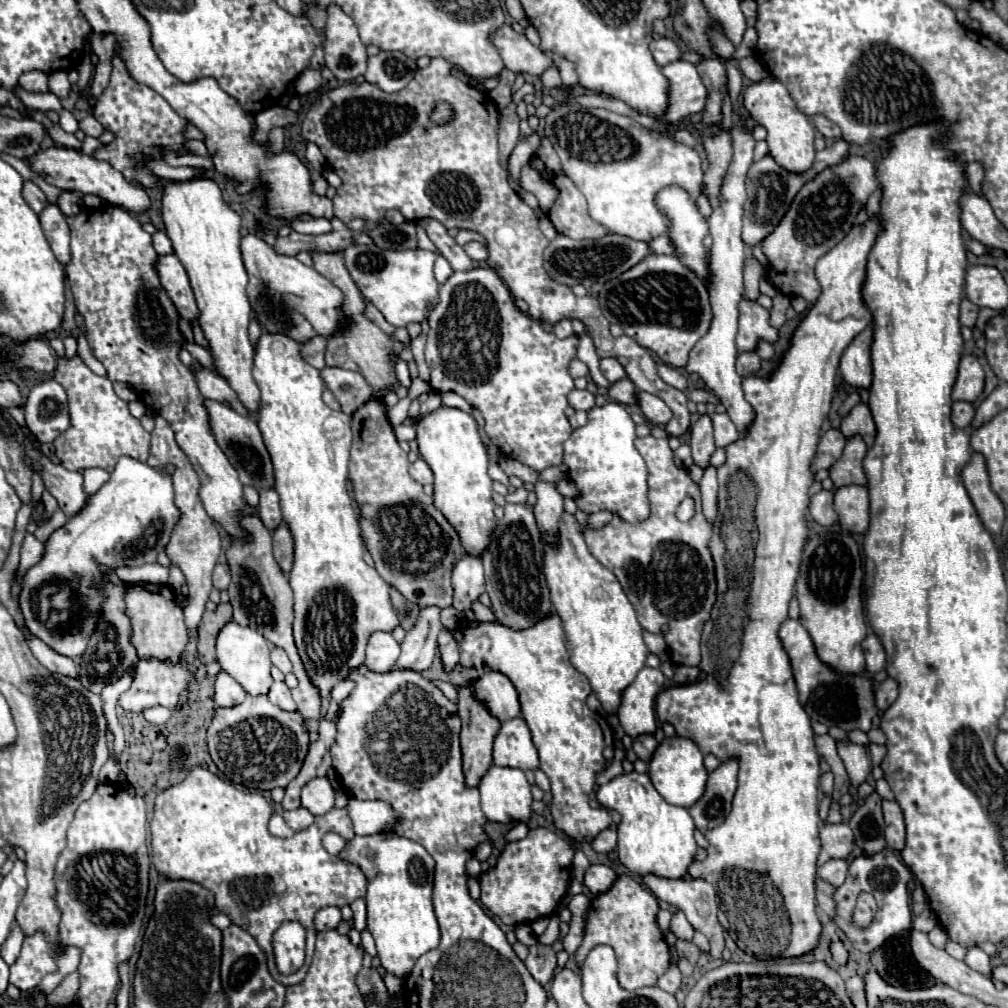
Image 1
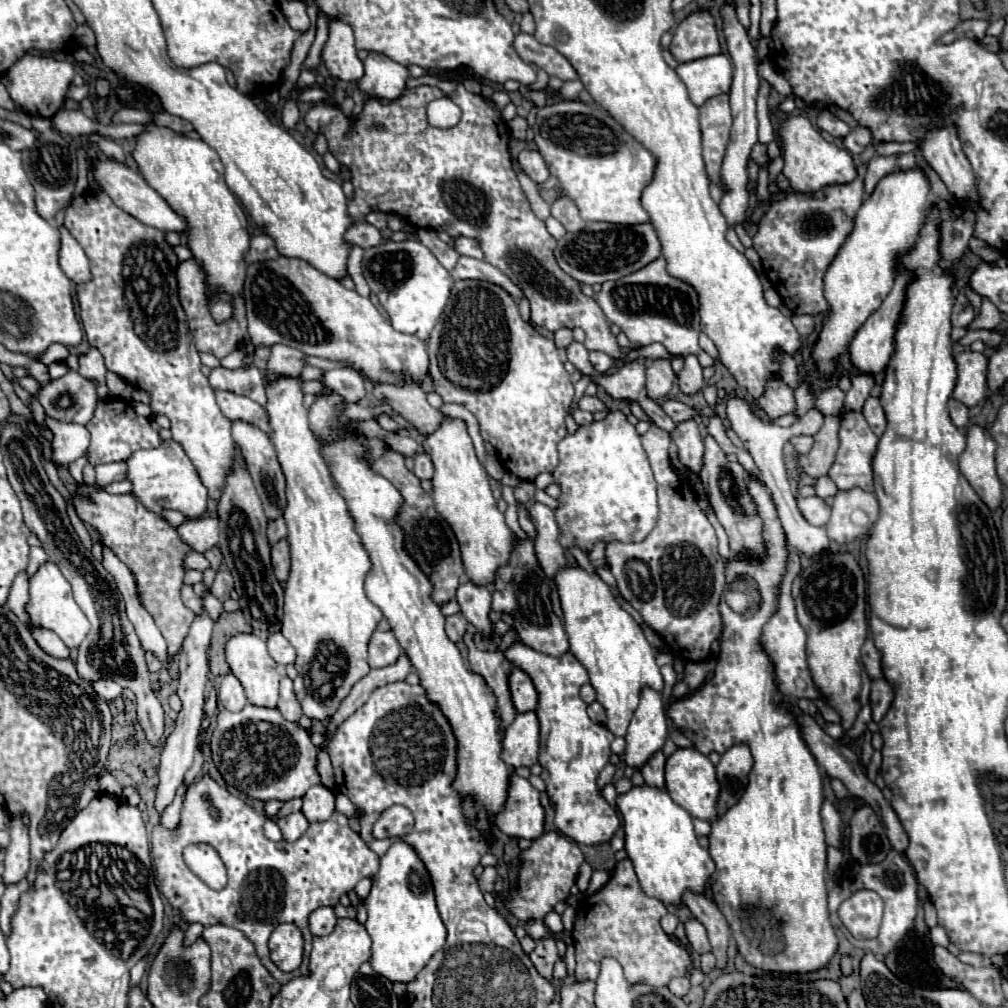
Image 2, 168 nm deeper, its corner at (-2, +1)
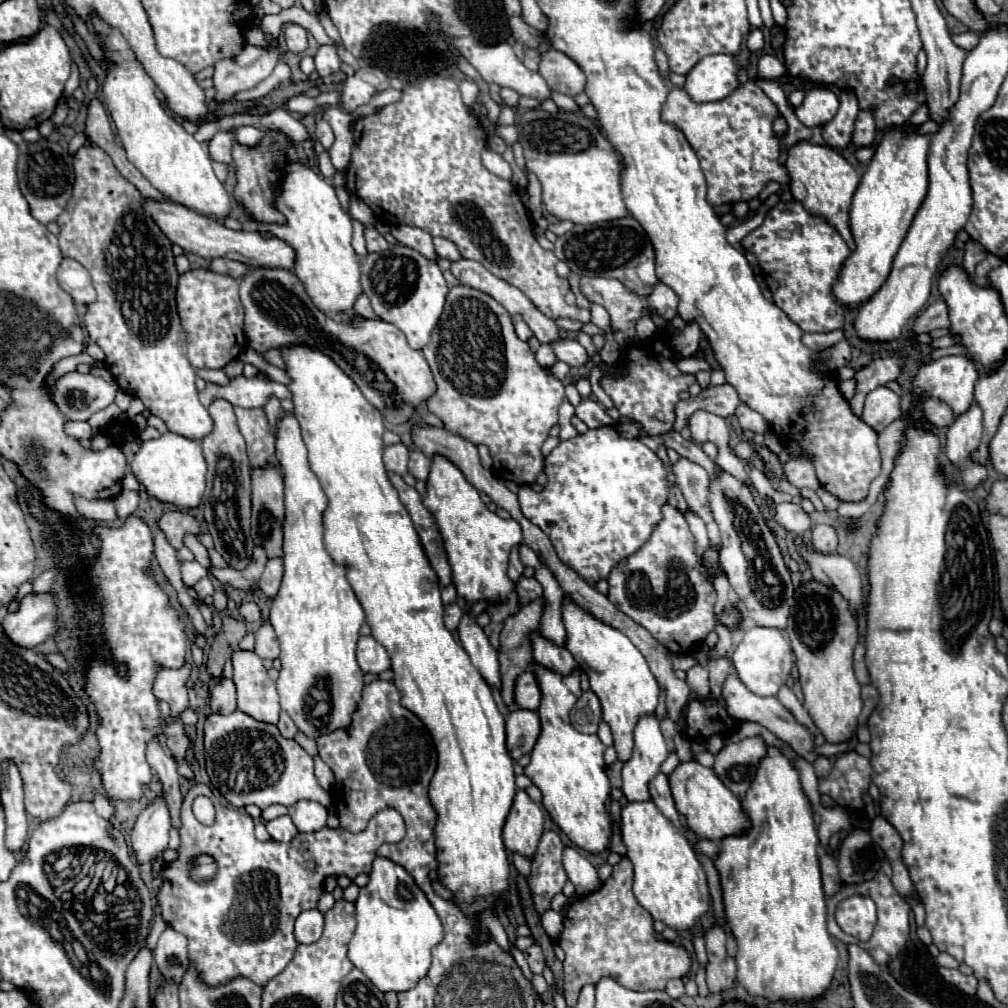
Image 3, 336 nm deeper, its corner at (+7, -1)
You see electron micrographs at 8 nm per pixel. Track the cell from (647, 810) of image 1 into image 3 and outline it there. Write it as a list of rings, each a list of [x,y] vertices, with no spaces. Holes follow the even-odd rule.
[[[647,800],[647,802],[629,802],[621,808],[621,834],[623,834],[623,844],[627,848],[627,858],[633,862],[633,894],[637,902],[655,918],[665,922],[673,930],[689,930],[693,924],[703,916],[709,908],[709,886],[707,886],[707,876],[705,870],[693,852],[689,840],[685,834],[671,824],[669,818],[665,818],[659,808]]]

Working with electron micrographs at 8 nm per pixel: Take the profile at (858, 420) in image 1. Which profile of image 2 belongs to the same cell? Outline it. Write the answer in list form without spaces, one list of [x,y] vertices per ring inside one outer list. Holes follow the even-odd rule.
[[[868,398],[866,404],[864,404],[864,410],[862,410],[864,418],[868,420],[872,432],[876,436],[882,436],[884,430],[886,430],[886,416],[884,416],[884,410],[882,410],[882,404],[880,404],[880,398]]]

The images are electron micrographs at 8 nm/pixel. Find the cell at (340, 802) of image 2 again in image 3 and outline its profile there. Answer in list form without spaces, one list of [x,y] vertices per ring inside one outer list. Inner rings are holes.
[[[235,710],[233,714],[211,714],[205,720],[205,762],[207,762],[207,774],[211,778],[211,784],[235,806],[245,808],[249,804],[259,806],[261,810],[271,804],[283,804],[293,806],[299,800],[315,800],[323,806],[331,806],[331,796],[327,790],[323,790],[313,774],[313,758],[295,742],[289,738],[283,738],[275,724],[259,722],[251,718],[249,714]]]

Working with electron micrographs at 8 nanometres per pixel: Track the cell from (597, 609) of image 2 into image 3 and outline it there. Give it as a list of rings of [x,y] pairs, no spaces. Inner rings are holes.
[[[569,594],[563,596],[563,624],[567,630],[565,648],[573,654],[579,668],[589,676],[591,690],[603,706],[603,720],[609,724],[613,734],[613,746],[617,758],[627,762],[633,752],[633,728],[637,718],[653,714],[659,698],[659,684],[649,670],[643,654],[633,646],[633,642],[617,628],[597,620],[593,614],[579,608]]]

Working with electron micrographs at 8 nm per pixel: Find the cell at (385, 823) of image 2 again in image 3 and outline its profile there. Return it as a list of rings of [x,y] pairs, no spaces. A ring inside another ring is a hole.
[[[193,782],[187,796],[183,798],[181,806],[181,846],[177,848],[177,860],[161,866],[159,876],[161,876],[161,886],[157,892],[157,904],[161,908],[161,918],[165,920],[167,926],[173,930],[185,934],[189,938],[189,958],[197,964],[197,970],[201,978],[209,986],[217,986],[221,982],[229,982],[229,978],[235,976],[245,976],[261,986],[265,986],[269,980],[273,980],[277,974],[281,974],[287,964],[293,960],[295,950],[297,950],[297,940],[293,936],[293,924],[295,918],[309,908],[317,908],[317,902],[323,894],[323,882],[333,876],[347,876],[355,878],[357,874],[369,874],[375,850],[387,840],[401,840],[405,836],[405,822],[401,814],[393,808],[385,808],[377,812],[367,828],[359,834],[353,834],[345,828],[329,828],[323,826],[317,832],[301,832],[293,842],[283,844],[283,842],[259,842],[253,834],[253,820],[245,812],[237,812],[233,808],[225,808],[209,790],[209,786]],[[205,794],[213,800],[217,808],[217,820],[213,826],[203,826],[197,822],[197,818],[191,812],[193,798]],[[207,852],[219,862],[219,880],[211,884],[211,888],[203,888],[189,880],[187,876],[187,862],[195,856]]]

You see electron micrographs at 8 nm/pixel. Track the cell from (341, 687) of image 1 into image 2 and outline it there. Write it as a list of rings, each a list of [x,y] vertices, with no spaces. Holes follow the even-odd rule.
[[[374,632],[368,644],[368,664],[370,668],[384,668],[394,664],[400,656],[398,640],[392,632]]]

